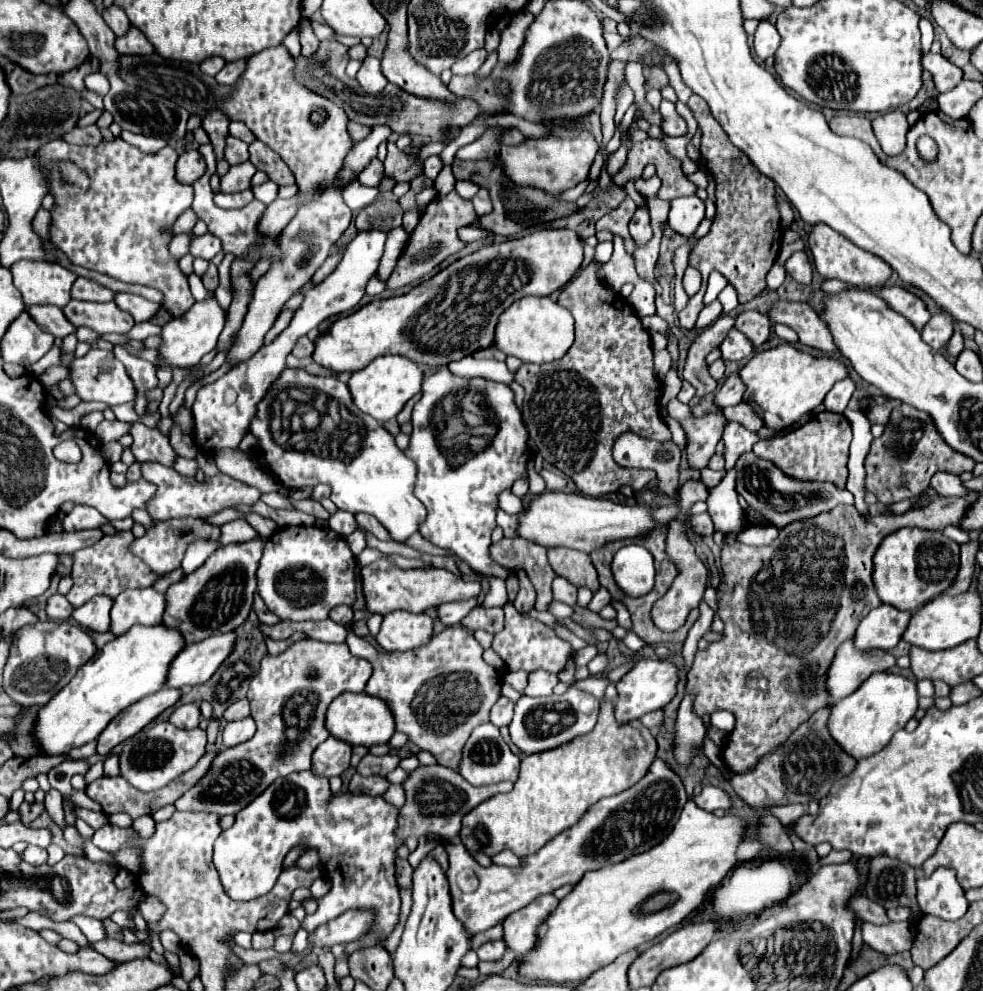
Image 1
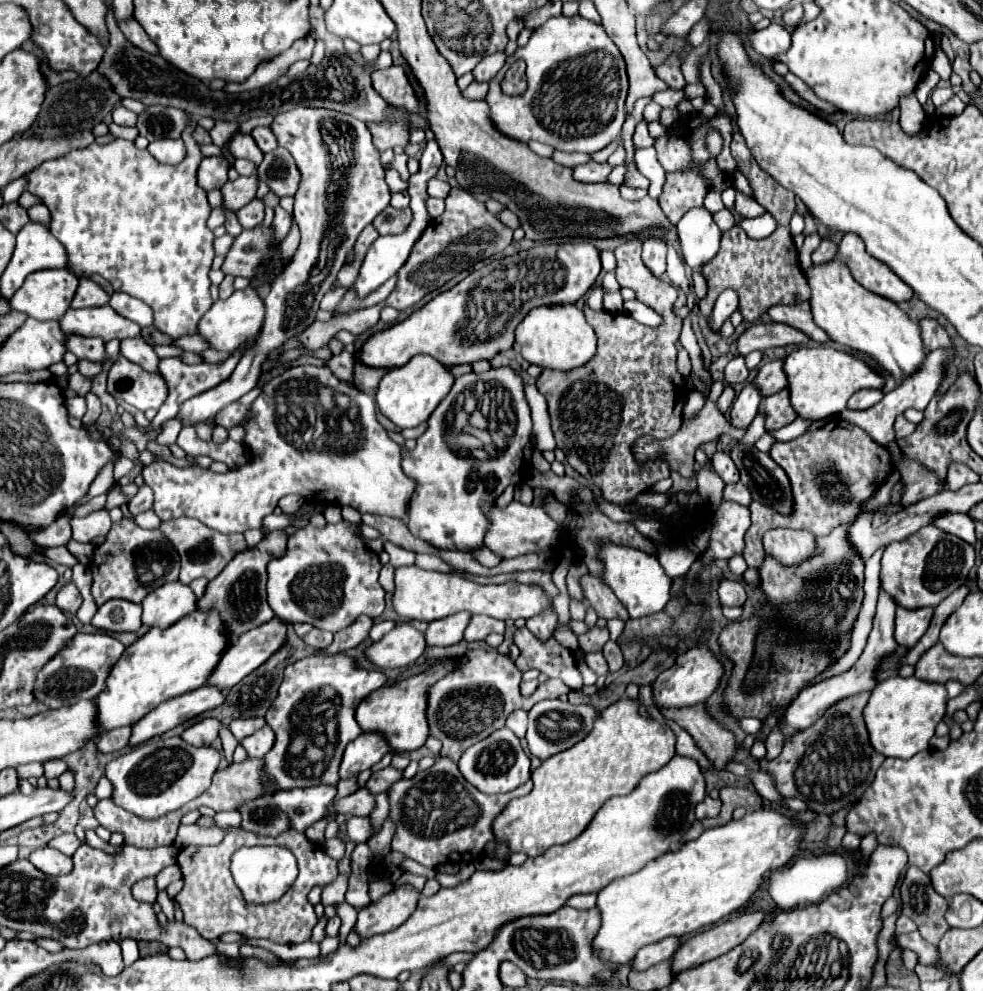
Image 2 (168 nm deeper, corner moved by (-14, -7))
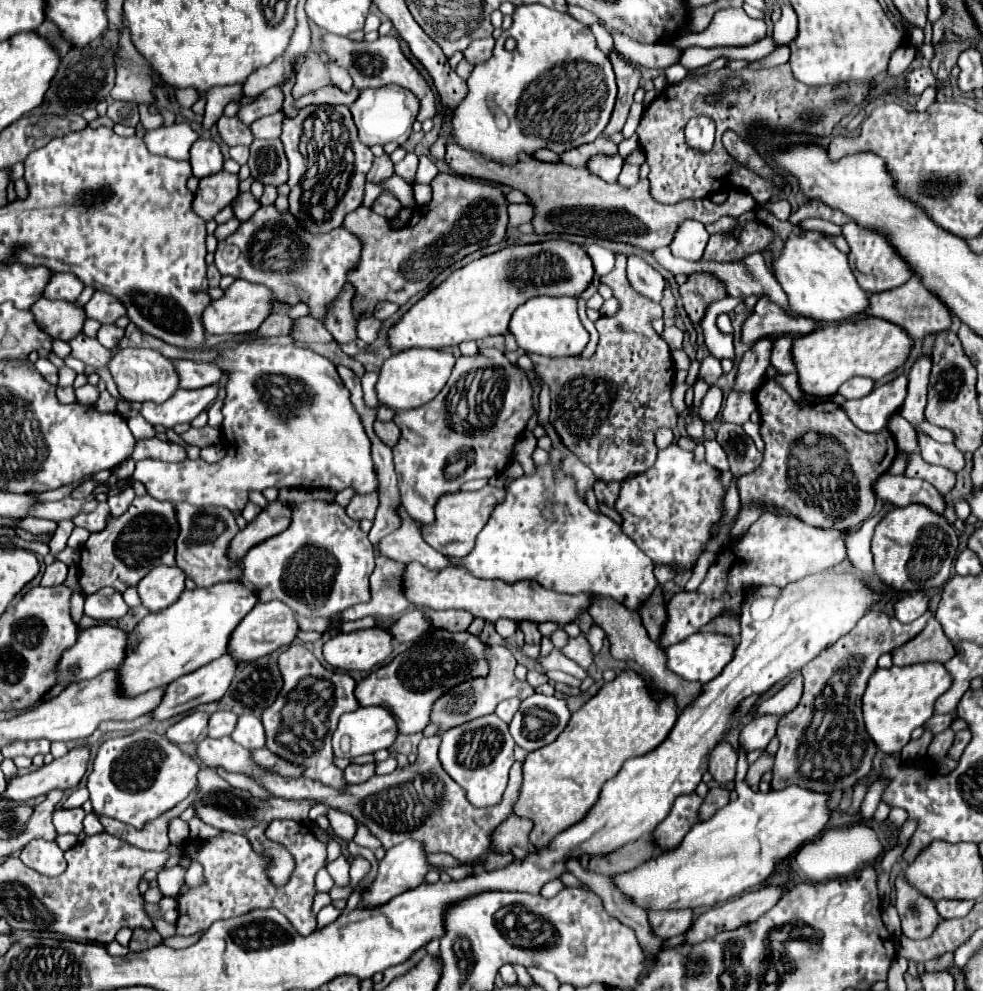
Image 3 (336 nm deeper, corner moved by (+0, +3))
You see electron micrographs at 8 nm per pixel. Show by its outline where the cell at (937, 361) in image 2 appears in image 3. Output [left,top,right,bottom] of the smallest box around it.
[843,374,907,432]

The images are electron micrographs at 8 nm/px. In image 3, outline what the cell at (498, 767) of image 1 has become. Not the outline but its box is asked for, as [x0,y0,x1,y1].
[439,714,515,808]

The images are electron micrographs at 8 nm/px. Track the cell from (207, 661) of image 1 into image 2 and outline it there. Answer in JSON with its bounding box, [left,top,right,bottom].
[207,618,287,690]

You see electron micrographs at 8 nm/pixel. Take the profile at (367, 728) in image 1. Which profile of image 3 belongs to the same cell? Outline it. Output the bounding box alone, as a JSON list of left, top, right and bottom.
[355,630,489,734]

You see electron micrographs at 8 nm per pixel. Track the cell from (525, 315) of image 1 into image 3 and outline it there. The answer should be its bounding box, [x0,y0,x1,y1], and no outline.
[509,296,589,358]

